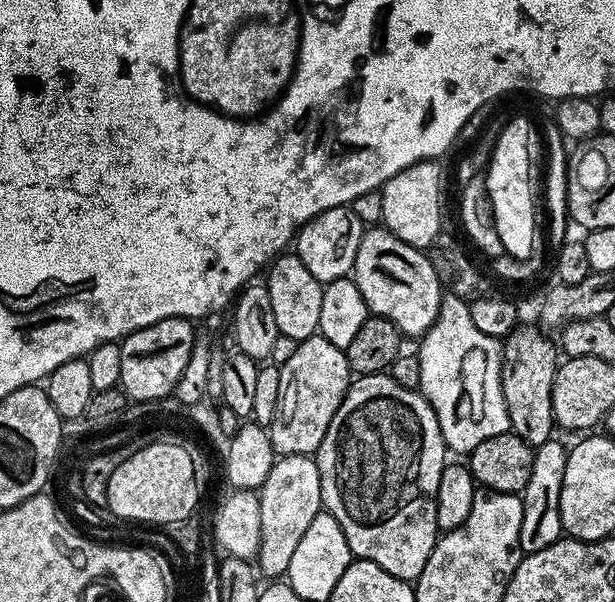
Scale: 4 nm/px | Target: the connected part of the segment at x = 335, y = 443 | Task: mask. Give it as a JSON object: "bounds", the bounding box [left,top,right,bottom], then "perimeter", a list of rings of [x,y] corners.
{"bounds":[313,373,449,583],"perimeter":[[[390,373],[360,374],[347,388],[341,408],[329,420],[329,432],[313,455],[321,476],[322,509],[341,524],[352,555],[385,568],[389,576],[414,583],[425,572],[429,556],[441,537],[437,524],[437,484],[449,451],[433,408],[418,390],[401,388]]]}

